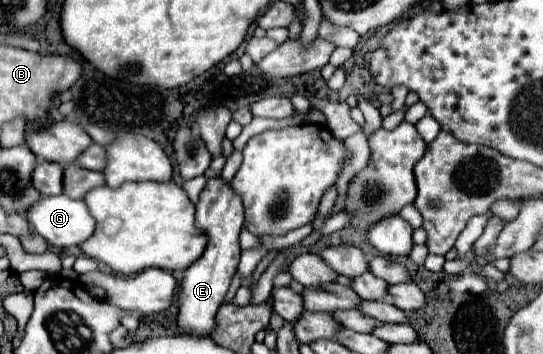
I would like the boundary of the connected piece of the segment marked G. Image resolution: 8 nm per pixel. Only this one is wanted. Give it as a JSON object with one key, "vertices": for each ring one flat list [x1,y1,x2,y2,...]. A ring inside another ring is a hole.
{"vertices":[[65,194,59,196,43,196,31,210,27,210,27,220,33,226,35,234,43,236,51,246,57,248,67,248,67,246,77,246,83,240,87,240,93,230,95,230,95,220,91,218,87,206,83,200,71,200]]}

